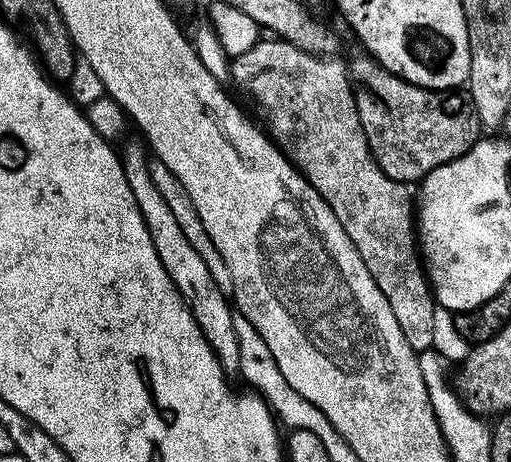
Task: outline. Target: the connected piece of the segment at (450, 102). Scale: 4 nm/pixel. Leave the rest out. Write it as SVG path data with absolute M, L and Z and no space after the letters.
M375 57L347 58L348 75L354 86L356 110L362 123L362 131L366 135L366 143L382 171L390 175L390 179L405 183L423 182L430 171L458 159L466 151L470 151L481 140L480 120L472 98L467 92L456 89L427 89L421 85L410 83L389 69L384 68Z

